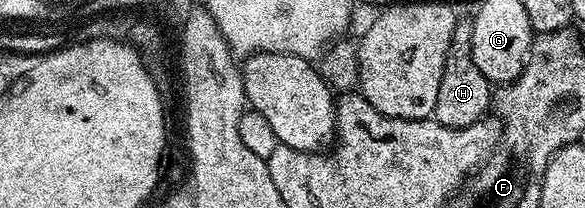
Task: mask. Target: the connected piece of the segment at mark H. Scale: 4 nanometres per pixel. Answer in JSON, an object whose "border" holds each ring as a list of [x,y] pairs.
{"border":[[[461,16],[458,17],[455,32],[451,36],[451,48],[443,64],[443,80],[439,80],[439,100],[435,100],[431,117],[447,128],[462,130],[482,121],[488,115],[485,113],[490,113],[490,110],[491,83],[487,76],[483,76],[483,72],[479,72],[479,64],[475,64],[473,55],[473,20],[472,17]]]}

